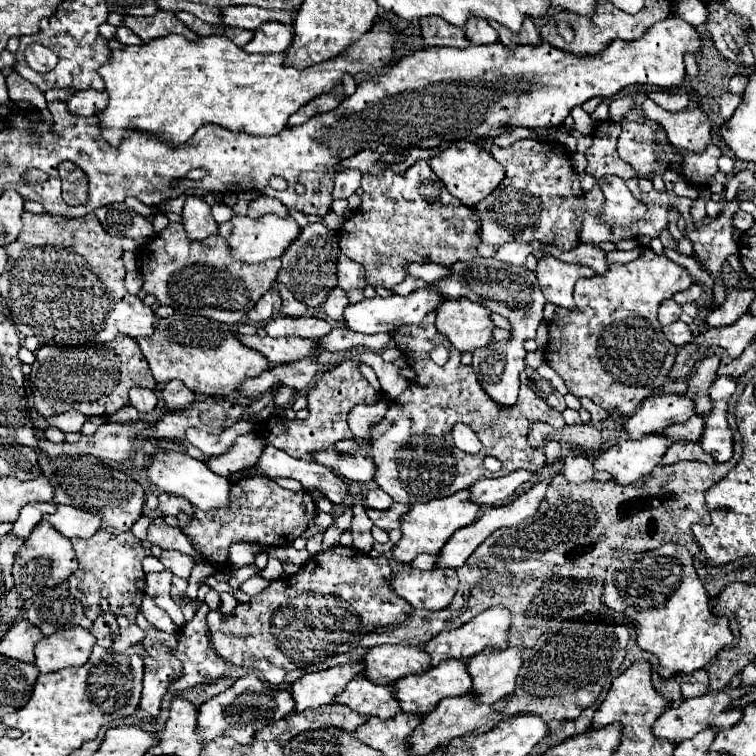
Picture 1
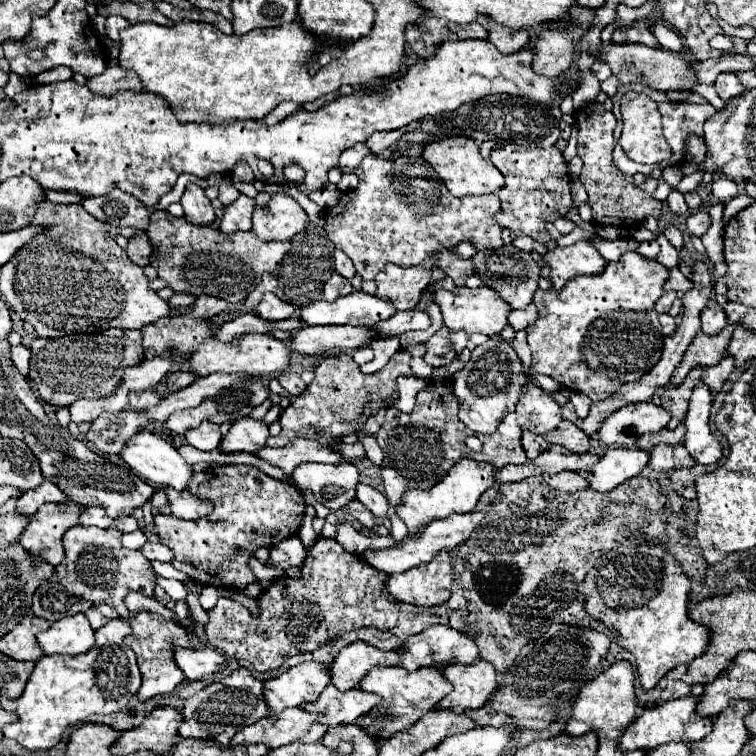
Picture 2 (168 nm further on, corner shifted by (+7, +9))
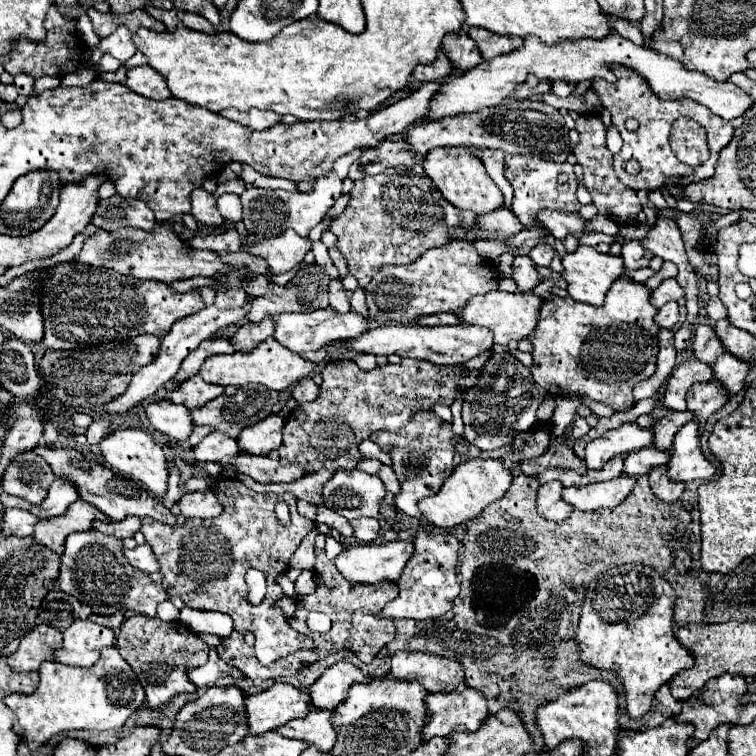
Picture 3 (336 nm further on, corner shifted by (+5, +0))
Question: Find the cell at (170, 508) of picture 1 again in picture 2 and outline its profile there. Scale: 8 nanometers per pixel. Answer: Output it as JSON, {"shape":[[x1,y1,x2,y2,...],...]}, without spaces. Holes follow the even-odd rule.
{"shape":[[167,488,165,494,167,494,167,500,169,500,169,508,171,508,173,516,177,516,177,518,197,520,197,518,203,518,211,512,211,504,201,502,199,498,193,498,189,494,189,490,177,492,173,488]]}

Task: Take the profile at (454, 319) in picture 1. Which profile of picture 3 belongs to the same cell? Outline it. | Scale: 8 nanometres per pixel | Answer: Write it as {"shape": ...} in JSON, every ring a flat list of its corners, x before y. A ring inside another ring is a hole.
{"shape":[[491,291,487,295,477,295,471,297,469,303,459,311,463,323,467,325,481,325,493,331,495,335,495,345,507,345,511,339,525,339,535,331,537,317,539,317,539,307,543,305,543,297,535,293,505,293,505,291]]}

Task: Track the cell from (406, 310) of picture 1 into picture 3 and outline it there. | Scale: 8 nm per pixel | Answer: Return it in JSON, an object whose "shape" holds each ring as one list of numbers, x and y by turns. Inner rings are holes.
{"shape":[[317,309,309,313,281,313,281,315,275,315,273,319,275,319,273,339,293,353,317,351,331,343,339,343,343,339,355,339,361,333,365,333,365,329,371,327,371,319,365,319,353,311,337,313,333,309]]}

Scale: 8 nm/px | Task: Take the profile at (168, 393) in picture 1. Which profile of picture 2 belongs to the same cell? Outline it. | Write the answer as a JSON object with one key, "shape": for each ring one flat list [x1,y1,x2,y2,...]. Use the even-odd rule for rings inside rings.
{"shape":[[175,370,175,372,171,372,171,374,165,378,165,388,167,388,169,392,177,392,177,390,187,388,193,380,195,380,195,376,193,376,191,372,187,372,187,370]]}

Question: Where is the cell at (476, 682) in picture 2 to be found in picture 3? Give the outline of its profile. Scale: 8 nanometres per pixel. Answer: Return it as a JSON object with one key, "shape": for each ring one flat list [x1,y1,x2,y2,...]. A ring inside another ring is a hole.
{"shape":[[465,689,461,693,427,693,427,723,421,731,421,741,447,737,457,725,477,731,487,719,487,699,481,691]]}

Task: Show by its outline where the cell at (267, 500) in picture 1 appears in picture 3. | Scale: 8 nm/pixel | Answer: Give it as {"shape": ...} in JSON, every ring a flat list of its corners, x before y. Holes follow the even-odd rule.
{"shape":[[221,479,215,481,213,491,219,495,219,501,223,503,223,513,217,519,185,519,181,525,175,525,173,529,161,529,161,523,155,519,143,519,143,527,141,533,147,539,147,545,153,549,155,557,159,559,161,565,161,585,167,591,169,597,181,597,183,603,191,609,199,609,199,611,221,611,231,615,233,619,233,629,239,633,255,633,257,637,257,649,255,655,263,665,269,665,277,659,283,659,299,649,313,649,313,639,307,635,297,633,293,627,289,627,287,619,289,615,279,611,273,603,277,599,283,597,283,591,277,589,277,581,275,577,279,577,281,573,285,573,289,569,289,559,295,553,295,549,299,547,299,543,303,541,303,537,315,527,313,521,301,517,297,513,297,499,293,493,283,493,281,497,275,493,255,493,251,489,247,489,243,483,233,481,233,479],[277,501,285,501,289,505,289,513,291,513,291,527,285,529,277,523,275,517,275,503],[247,569,259,569,265,573,267,577,267,597,263,599,261,605,249,605,247,603,247,587,245,587,245,573],[189,595,195,595,195,601,187,601]]}

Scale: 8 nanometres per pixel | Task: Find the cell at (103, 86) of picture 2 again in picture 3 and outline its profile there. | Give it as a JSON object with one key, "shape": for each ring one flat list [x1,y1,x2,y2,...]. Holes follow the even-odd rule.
{"shape":[[133,67,127,73,127,83,125,83,131,91,149,97,149,99,169,99,173,97,167,81,163,81,161,75,157,75,157,71,153,67]]}

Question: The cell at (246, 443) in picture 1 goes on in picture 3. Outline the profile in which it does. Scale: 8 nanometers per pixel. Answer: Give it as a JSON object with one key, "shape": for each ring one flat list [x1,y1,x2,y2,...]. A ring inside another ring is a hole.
{"shape":[[269,415,267,419,245,427,239,435,239,447,251,455,269,455,269,451,279,449,281,445,281,431,285,419,281,415]]}

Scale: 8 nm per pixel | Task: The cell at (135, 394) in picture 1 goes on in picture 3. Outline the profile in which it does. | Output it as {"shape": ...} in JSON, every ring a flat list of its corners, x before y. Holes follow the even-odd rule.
{"shape":[[153,401,147,405,145,413,157,431,169,435,175,441,187,441,193,433,191,413,183,405,175,405,171,401]]}

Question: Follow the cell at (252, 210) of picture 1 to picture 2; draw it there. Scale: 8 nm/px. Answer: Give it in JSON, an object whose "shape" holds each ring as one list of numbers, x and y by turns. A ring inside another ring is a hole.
{"shape":[[241,194,233,204,225,208,225,216,221,220,221,230,223,232,249,232,251,230,251,216,253,210,257,208,257,200]]}

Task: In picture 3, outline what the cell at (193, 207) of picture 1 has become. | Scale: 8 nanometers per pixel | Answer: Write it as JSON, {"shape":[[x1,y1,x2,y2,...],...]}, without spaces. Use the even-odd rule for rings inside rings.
{"shape":[[197,187,197,189,193,189,191,199,193,199,191,213,193,213,193,217,199,223,205,223,205,225,223,225,225,219,217,211,217,201,215,201,213,193,205,191,203,187]]}

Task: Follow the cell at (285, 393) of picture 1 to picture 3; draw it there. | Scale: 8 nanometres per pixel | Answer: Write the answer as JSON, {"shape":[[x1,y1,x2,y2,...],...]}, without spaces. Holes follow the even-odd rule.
{"shape":[[311,377,301,379,295,387,293,387,293,399,301,405,301,403,309,403,315,401,319,397,319,387,313,383]]}

